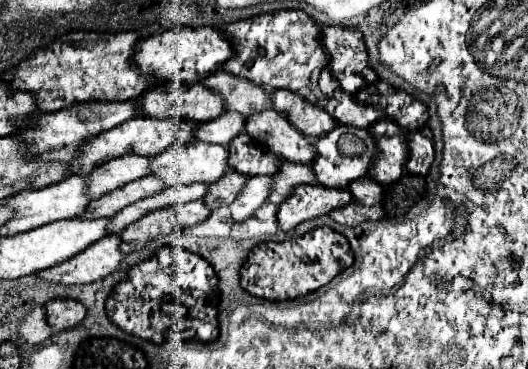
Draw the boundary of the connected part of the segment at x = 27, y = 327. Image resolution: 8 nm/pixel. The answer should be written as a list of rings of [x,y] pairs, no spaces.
[[[39,306],[39,308],[33,308],[23,320],[21,320],[21,326],[19,326],[19,334],[21,334],[21,340],[31,344],[31,346],[37,346],[41,342],[45,342],[47,338],[51,338],[55,334],[55,328],[51,328],[47,324],[47,318],[45,318],[45,308]]]

